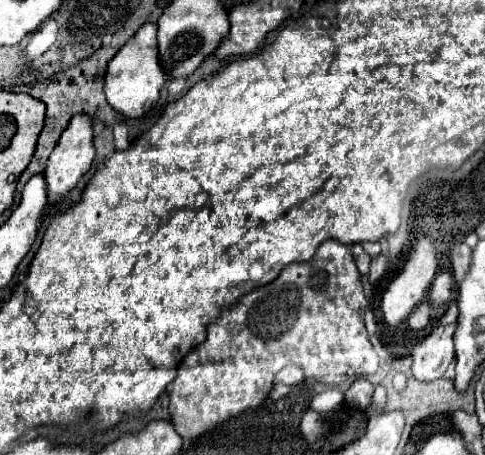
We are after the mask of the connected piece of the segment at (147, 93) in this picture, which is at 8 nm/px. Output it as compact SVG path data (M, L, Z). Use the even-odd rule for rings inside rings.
M143 24L133 38L129 38L119 52L109 60L105 72L105 96L109 106L125 118L141 118L149 112L165 84L165 74L157 60L157 24Z

